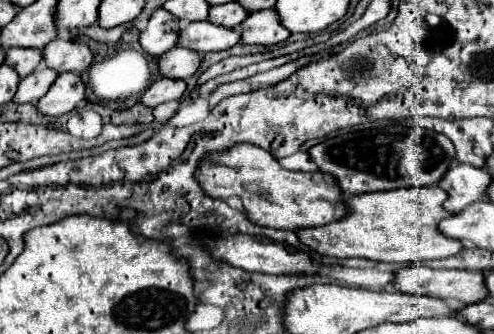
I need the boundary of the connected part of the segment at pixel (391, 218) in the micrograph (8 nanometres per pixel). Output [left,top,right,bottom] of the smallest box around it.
[294,187,462,263]

